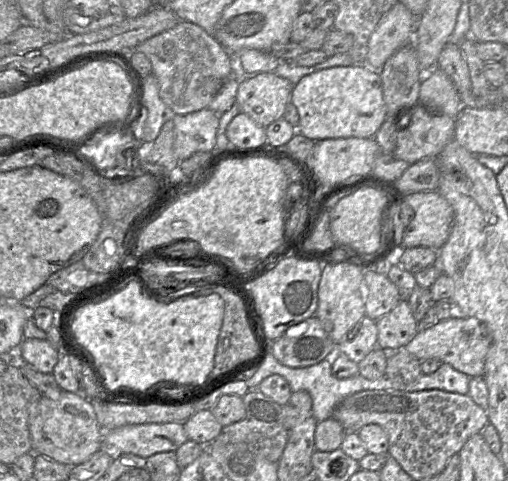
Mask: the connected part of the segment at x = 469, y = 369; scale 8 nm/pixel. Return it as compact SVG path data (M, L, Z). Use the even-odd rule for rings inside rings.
M452 316L436 321L426 329L420 329L402 349L418 360L437 359L448 363L454 369L471 377L483 377L485 357L491 344L491 337L485 324L475 317Z

